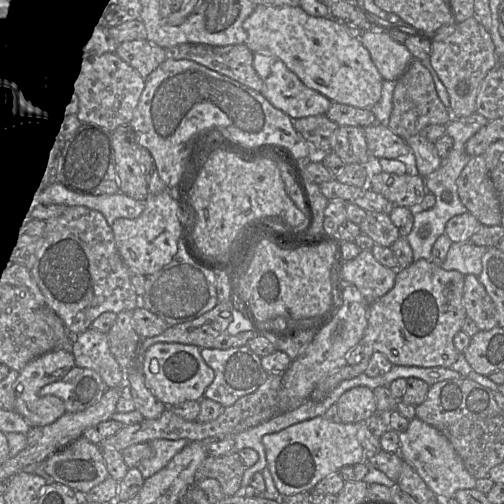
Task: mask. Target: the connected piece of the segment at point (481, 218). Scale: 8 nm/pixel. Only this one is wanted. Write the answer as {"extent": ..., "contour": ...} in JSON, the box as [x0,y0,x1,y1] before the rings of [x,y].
{"extent":[457,157,501,225],"contour":[[[471,157],[457,179],[462,204],[482,225],[501,225],[500,204],[484,157]]]}

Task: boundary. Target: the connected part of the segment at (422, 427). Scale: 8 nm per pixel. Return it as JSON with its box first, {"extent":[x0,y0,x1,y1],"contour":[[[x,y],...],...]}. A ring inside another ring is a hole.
{"extent":[398,417,476,500],"contour":[[[415,417],[409,421],[404,432],[398,432],[400,439],[399,456],[423,479],[430,490],[441,500],[454,497],[458,490],[473,489],[476,480],[466,470],[465,465],[449,440],[434,427]]]}

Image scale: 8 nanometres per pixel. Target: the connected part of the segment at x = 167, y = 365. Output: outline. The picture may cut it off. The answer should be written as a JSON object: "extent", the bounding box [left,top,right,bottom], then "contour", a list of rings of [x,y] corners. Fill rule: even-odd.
{"extent":[143,343,215,407],"contour":[[[156,343],[150,346],[144,355],[143,373],[149,390],[167,407],[204,397],[204,392],[213,382],[215,373],[207,365],[195,345],[180,343]]]}

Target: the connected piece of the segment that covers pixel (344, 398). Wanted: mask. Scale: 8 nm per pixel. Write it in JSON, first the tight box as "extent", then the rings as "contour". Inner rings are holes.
{"extent":[337,386,379,423],"contour":[[[356,386],[344,392],[337,401],[342,423],[364,423],[372,415],[379,413],[373,390]]]}

